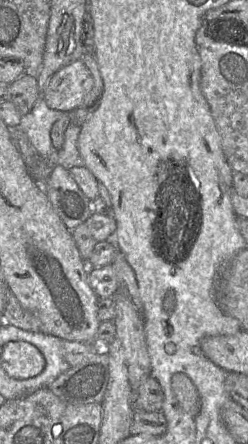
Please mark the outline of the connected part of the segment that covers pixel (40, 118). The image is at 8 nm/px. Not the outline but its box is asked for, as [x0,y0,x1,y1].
[18,96,64,165]

